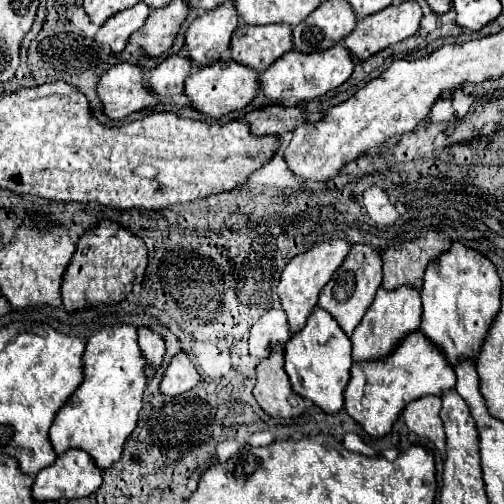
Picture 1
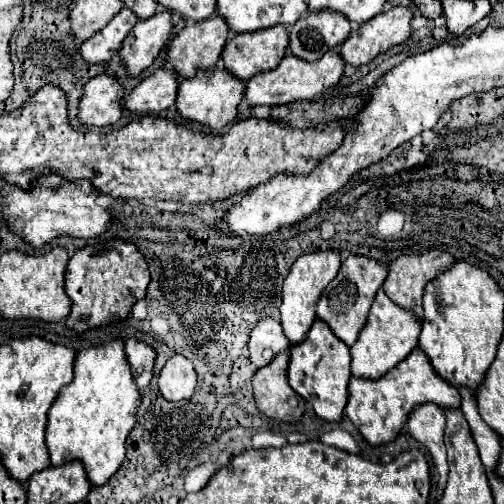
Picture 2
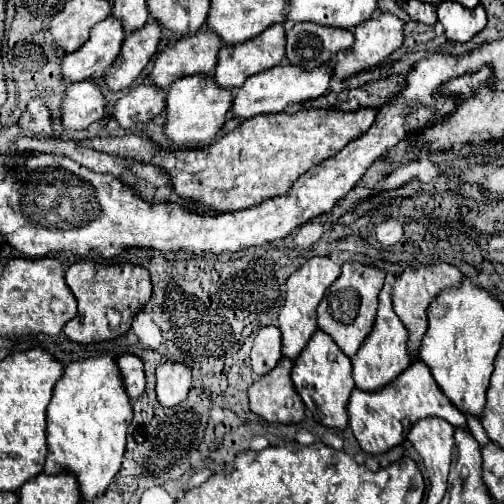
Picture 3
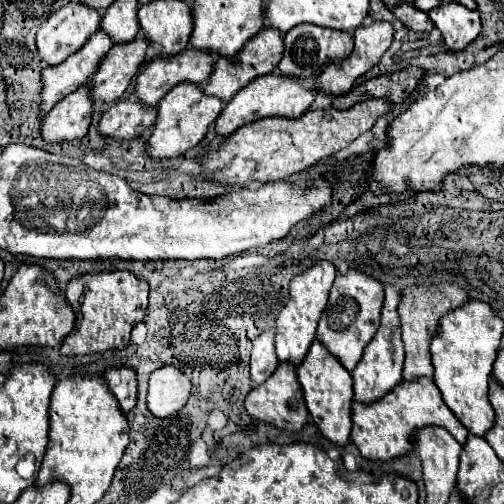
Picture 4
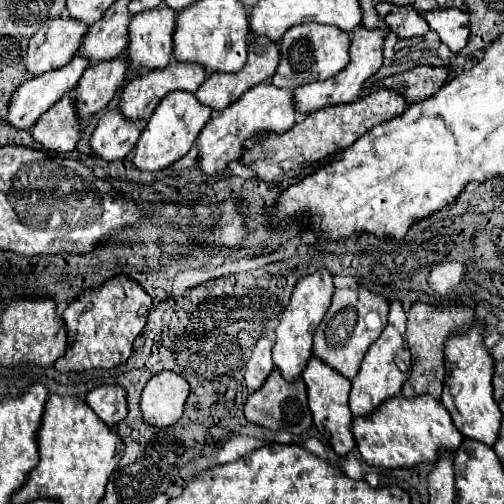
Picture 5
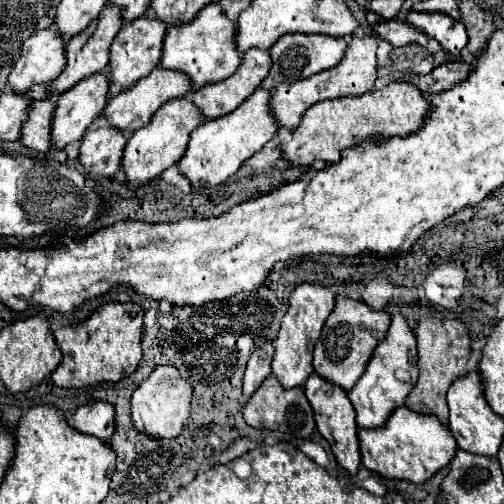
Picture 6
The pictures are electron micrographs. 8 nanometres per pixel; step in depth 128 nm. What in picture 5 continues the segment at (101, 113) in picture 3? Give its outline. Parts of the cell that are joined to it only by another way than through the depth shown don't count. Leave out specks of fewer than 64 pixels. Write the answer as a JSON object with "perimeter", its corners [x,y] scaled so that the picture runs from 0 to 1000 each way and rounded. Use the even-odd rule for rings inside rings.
{"perimeter":[[[143,190],[115,198],[63,254],[67,278],[107,302],[143,302],[159,278],[159,266],[163,250]]]}

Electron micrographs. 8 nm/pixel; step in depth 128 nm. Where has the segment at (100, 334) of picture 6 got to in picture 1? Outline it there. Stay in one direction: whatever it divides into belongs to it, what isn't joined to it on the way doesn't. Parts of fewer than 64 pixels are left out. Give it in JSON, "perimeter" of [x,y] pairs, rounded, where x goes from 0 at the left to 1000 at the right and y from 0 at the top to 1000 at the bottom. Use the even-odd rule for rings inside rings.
{"perimeter":[[[198,437],[190,448],[175,452],[167,468],[159,468],[155,492],[123,548],[127,611],[135,619],[147,619],[187,603],[238,599],[262,579],[270,560],[286,556],[290,524],[294,524],[294,504],[282,472],[234,448],[230,440]]]}

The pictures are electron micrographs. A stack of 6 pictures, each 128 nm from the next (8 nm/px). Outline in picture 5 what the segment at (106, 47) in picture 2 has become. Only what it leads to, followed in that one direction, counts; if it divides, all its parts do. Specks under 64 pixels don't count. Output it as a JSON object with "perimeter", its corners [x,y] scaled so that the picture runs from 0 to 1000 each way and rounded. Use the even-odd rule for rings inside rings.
{"perimeter":[[[147,111],[135,131],[119,135],[119,139],[99,139],[99,143],[87,143],[79,151],[63,151],[56,155],[40,175],[36,183],[24,190],[24,202],[20,202],[20,222],[16,222],[16,242],[32,254],[60,254],[67,250],[67,242],[103,210],[111,206],[123,190],[131,190],[135,183],[143,183],[159,159],[159,151],[167,147],[167,139],[175,135],[175,119],[167,119],[163,111]]]}

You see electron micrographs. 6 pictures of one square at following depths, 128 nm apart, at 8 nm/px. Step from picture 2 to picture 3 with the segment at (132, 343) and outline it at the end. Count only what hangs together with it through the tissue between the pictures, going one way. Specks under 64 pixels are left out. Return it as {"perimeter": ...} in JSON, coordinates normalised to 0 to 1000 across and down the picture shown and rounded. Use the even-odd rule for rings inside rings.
{"perimeter":[[[242,702],[234,710],[234,726],[242,738],[242,754],[250,766],[254,786],[266,794],[274,790],[286,770],[290,770],[290,750],[286,750],[286,722],[270,702]]]}

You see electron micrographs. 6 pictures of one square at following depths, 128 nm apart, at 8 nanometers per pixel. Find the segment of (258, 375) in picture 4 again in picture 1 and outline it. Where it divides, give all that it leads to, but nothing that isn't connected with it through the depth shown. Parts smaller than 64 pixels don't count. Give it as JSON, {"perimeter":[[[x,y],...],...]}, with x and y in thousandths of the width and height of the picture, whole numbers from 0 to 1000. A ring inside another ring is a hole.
{"perimeter":[[[540,611],[496,651],[496,702],[528,710],[544,683],[567,683],[575,667],[567,619],[560,611]]]}

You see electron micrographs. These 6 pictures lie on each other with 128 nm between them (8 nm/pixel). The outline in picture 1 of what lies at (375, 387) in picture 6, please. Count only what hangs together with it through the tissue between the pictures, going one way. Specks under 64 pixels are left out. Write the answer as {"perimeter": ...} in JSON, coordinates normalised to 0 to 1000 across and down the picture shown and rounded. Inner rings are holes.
{"perimeter":[[[750,571],[742,599],[734,603],[722,631],[694,667],[702,690],[698,710],[714,718],[714,714],[742,714],[770,706],[798,667],[833,651],[833,627],[837,627],[833,611],[837,599],[833,599],[833,579],[825,571],[782,571],[778,579]]]}

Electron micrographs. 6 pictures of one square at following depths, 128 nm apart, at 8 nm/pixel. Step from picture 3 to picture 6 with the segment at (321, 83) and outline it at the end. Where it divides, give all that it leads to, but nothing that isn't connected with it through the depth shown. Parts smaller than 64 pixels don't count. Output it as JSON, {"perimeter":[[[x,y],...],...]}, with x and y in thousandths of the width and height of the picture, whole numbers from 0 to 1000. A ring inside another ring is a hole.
{"perimeter":[[[508,175],[504,187],[492,190],[468,218],[429,238],[405,238],[405,246],[397,246],[381,262],[369,306],[361,310],[353,329],[357,341],[373,349],[373,357],[381,357],[385,373],[413,373],[448,361],[492,313],[500,313],[548,270],[556,250],[548,246],[548,234],[540,230],[540,214],[532,214],[532,206],[536,179]]]}

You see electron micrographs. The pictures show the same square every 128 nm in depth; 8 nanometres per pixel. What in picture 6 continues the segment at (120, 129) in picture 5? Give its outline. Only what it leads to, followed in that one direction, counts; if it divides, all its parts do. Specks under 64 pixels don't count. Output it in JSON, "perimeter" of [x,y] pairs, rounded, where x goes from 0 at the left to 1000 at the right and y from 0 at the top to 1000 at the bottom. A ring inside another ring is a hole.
{"perimeter":[[[194,254],[175,258],[159,290],[159,321],[183,345],[226,349],[238,337],[242,302],[250,290],[250,270],[234,254]]]}

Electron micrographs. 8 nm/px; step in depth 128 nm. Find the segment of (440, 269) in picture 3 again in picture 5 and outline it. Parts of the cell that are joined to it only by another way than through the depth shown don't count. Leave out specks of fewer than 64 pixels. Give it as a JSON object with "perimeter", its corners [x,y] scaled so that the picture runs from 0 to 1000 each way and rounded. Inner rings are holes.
{"perimeter":[[[821,599],[821,607],[806,619],[810,651],[806,651],[806,683],[817,702],[813,746],[802,758],[798,782],[806,790],[829,782],[857,782],[873,794],[877,766],[881,766],[881,675],[897,663],[925,659],[940,635],[940,615],[933,607],[861,607],[841,599]]]}

